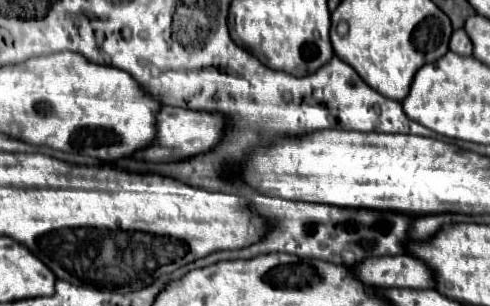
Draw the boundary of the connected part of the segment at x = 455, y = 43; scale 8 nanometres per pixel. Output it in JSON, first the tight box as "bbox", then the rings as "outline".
{"bbox":[450,28,472,56],"outline":[[[462,28],[454,30],[454,34],[450,38],[450,50],[460,56],[472,56],[472,42]]]}

